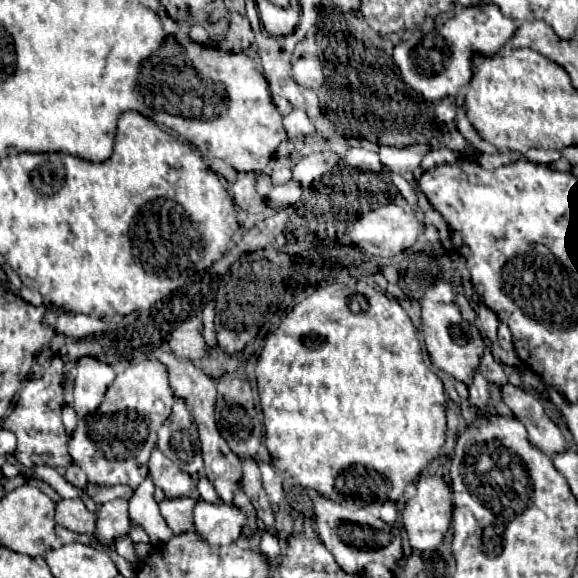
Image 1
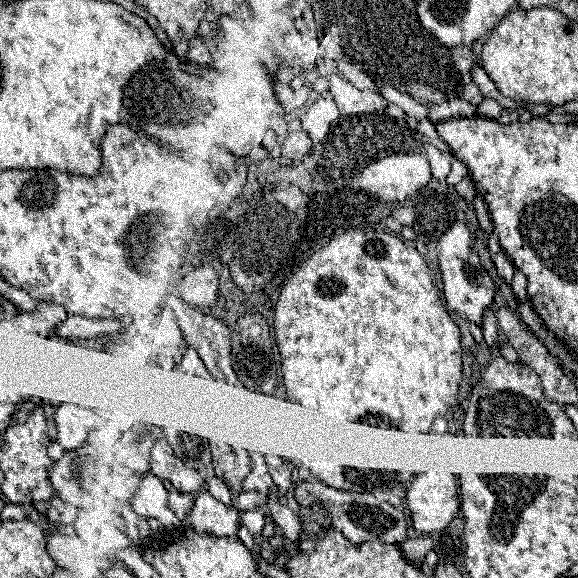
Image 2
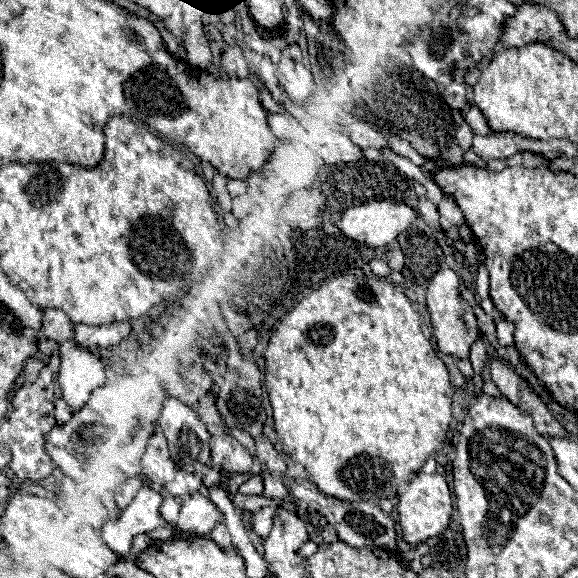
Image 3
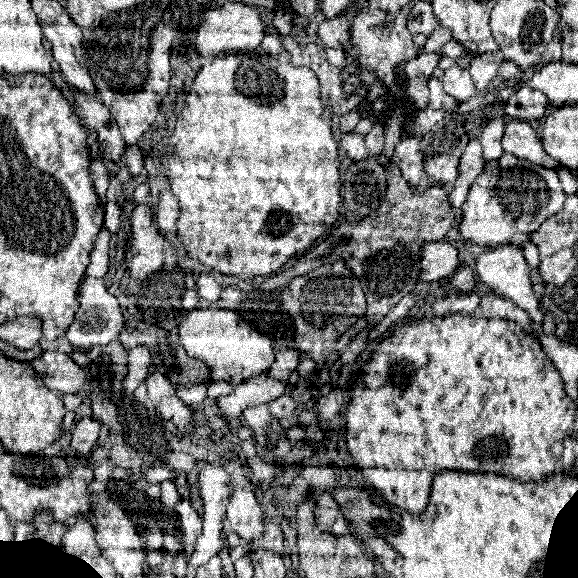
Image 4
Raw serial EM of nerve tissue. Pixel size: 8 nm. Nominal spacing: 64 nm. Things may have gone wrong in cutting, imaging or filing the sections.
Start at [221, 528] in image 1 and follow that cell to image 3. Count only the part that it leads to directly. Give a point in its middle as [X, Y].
[198, 515]

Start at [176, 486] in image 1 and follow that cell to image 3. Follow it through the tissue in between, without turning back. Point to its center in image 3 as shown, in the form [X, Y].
[158, 468]

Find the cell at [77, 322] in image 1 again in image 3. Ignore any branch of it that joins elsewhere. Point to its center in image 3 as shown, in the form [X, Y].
[93, 337]

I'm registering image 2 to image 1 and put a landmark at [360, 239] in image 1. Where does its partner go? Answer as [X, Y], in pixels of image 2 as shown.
[377, 184]

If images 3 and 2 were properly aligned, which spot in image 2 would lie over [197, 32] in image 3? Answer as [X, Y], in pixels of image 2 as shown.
[194, 35]

